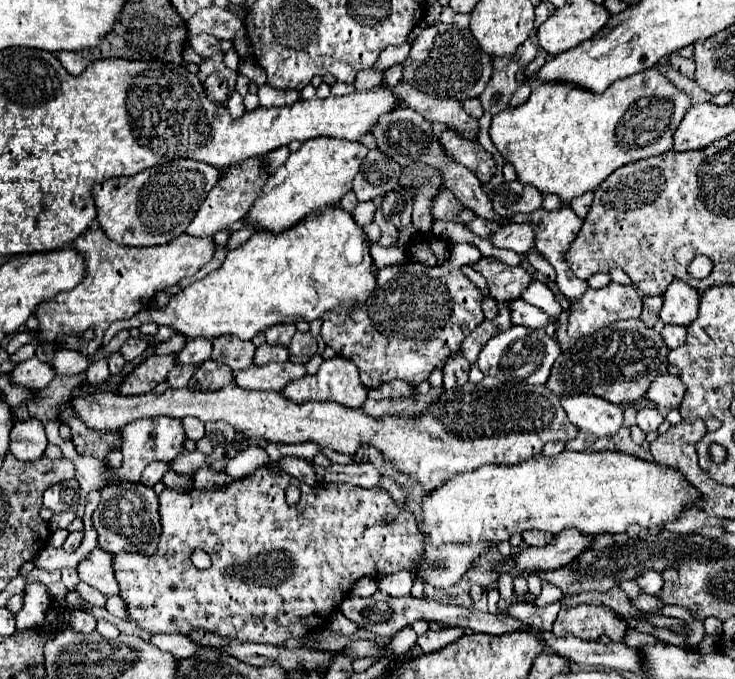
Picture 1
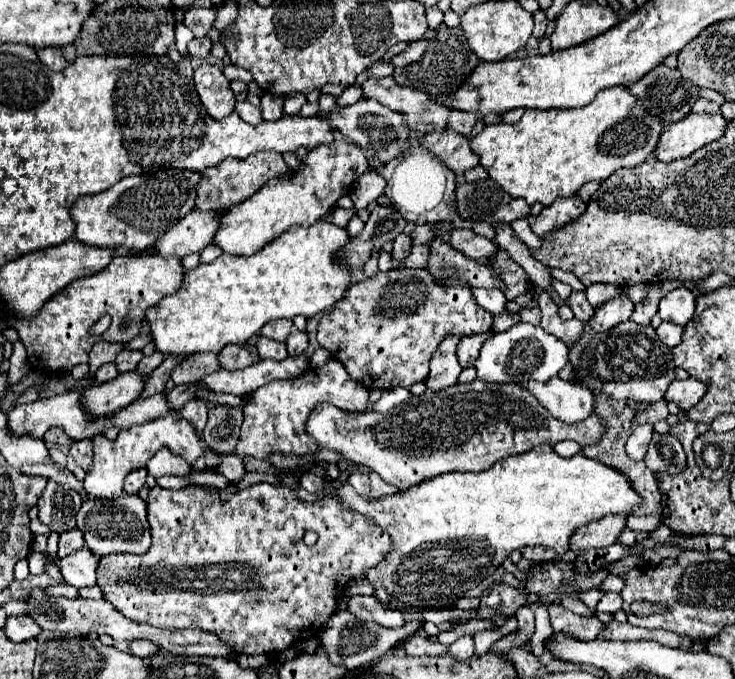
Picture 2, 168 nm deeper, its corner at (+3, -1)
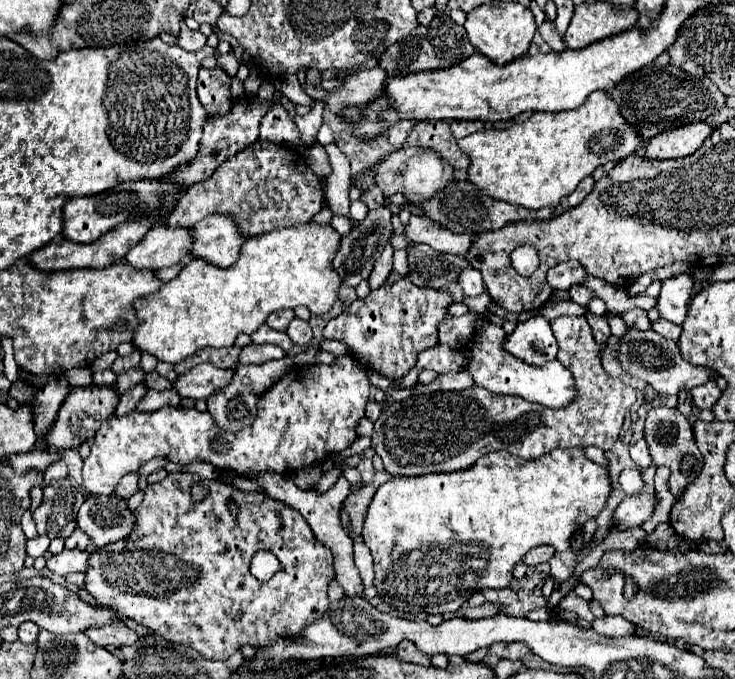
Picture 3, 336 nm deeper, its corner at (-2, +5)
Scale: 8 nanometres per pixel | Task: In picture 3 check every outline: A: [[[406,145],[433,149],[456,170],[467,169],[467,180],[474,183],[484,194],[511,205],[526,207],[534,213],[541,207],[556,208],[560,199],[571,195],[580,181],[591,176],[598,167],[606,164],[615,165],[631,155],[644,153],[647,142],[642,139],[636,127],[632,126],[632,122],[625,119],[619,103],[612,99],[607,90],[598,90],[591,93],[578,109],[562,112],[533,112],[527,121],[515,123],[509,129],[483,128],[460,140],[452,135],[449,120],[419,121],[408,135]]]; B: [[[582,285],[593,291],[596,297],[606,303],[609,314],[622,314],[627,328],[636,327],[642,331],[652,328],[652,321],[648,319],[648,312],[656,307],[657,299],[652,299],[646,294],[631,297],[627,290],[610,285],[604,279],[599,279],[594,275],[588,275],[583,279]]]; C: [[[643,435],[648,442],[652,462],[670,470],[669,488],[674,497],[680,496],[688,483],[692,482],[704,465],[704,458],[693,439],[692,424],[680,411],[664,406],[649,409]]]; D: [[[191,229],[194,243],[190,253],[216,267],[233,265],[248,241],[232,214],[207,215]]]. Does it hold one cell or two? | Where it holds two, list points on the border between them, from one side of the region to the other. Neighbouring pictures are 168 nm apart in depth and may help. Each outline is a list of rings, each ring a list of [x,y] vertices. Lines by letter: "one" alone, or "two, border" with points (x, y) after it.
A: two, border (457, 140), (457, 145), (469, 157), (470, 161), (467, 169)
B: two, border (648, 311), (643, 307), (632, 307), (621, 313)
C: one
D: one

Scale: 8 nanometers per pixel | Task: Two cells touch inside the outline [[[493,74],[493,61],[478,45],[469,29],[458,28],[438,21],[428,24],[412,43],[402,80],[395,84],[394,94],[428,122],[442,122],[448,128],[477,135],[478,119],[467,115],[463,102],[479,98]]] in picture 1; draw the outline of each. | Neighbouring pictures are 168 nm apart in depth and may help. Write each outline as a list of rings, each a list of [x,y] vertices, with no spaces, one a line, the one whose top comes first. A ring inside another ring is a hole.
[[[438,21],[428,24],[412,43],[404,62],[402,80],[428,96],[463,103],[468,99],[479,98],[490,83],[492,74],[492,57],[478,45],[471,30]]]
[[[403,80],[395,84],[393,89],[403,105],[408,105],[430,123],[442,122],[448,128],[469,134],[477,135],[480,132],[479,120],[467,115],[460,101],[428,96]]]

